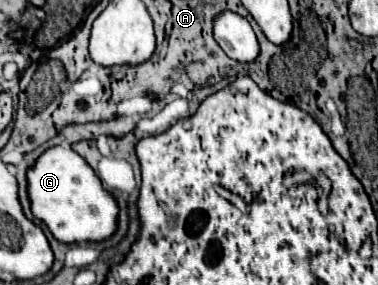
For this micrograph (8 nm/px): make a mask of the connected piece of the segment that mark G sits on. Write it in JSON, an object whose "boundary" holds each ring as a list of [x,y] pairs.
{"boundary":[[[70,146],[44,150],[26,172],[28,200],[34,218],[42,220],[58,242],[100,242],[114,234],[118,206],[102,188],[100,178]]]}

